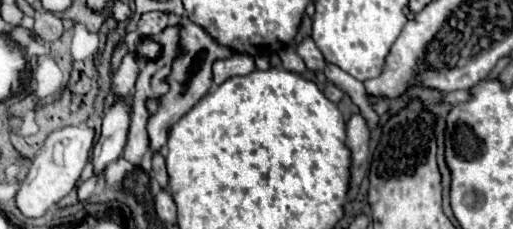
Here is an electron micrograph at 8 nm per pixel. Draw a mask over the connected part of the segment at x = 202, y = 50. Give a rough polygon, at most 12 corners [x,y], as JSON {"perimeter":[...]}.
{"perimeter":[[181,20],[185,56],[173,64],[171,90],[149,118],[155,152],[171,126],[213,84],[211,64],[233,54],[197,24]]}

